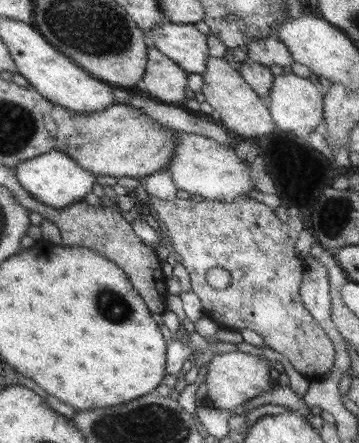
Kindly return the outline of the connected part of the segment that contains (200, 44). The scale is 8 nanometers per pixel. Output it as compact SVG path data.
M165 21L147 30L148 44L155 46L164 57L173 61L186 74L205 72L208 53L207 35L204 35L195 25L180 24Z

